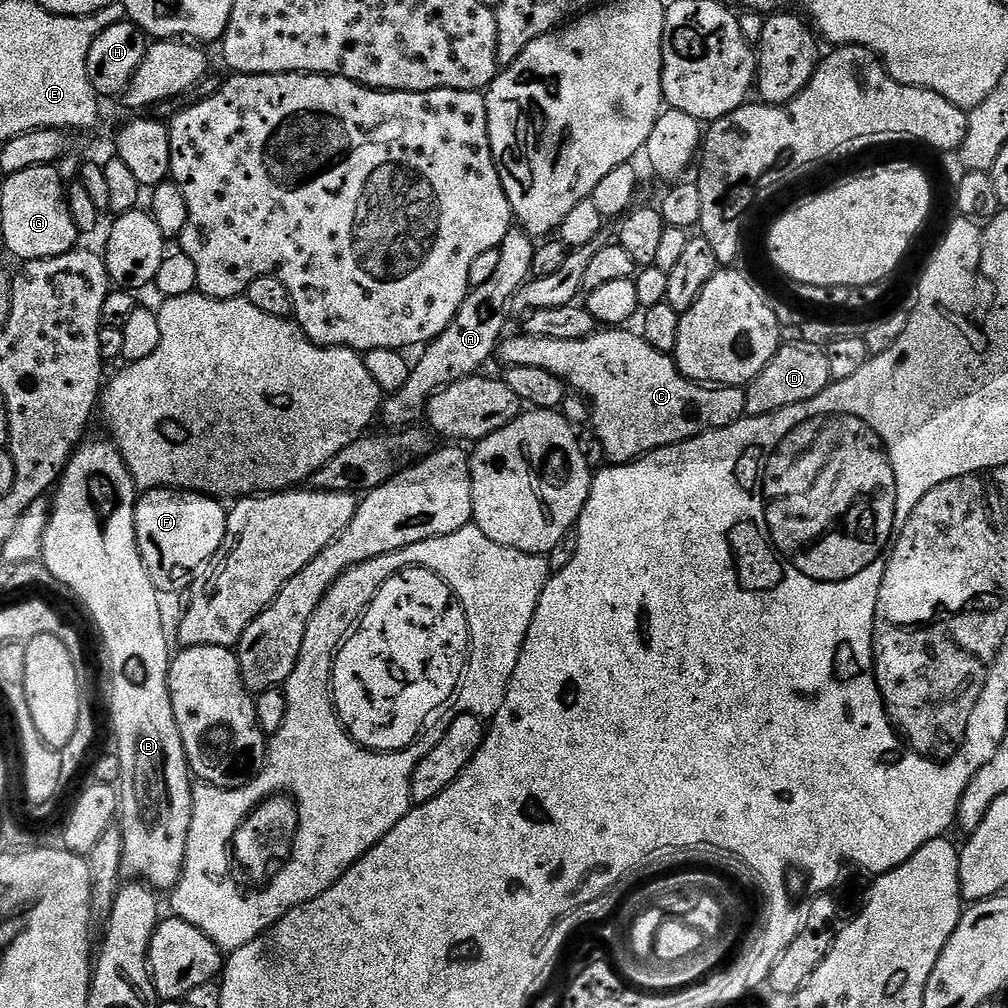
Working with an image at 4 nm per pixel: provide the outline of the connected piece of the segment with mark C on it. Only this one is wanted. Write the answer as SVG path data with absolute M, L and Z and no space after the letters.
M597 330L586 338L534 338L509 335L498 349L498 360L508 368L533 367L546 370L564 381L569 389L577 388L592 403L590 420L596 427L596 436L613 465L631 464L649 452L701 436L703 432L718 430L745 419L746 391L740 386L709 386L687 380L680 373L675 359L669 353L654 350L643 335L628 330Z

